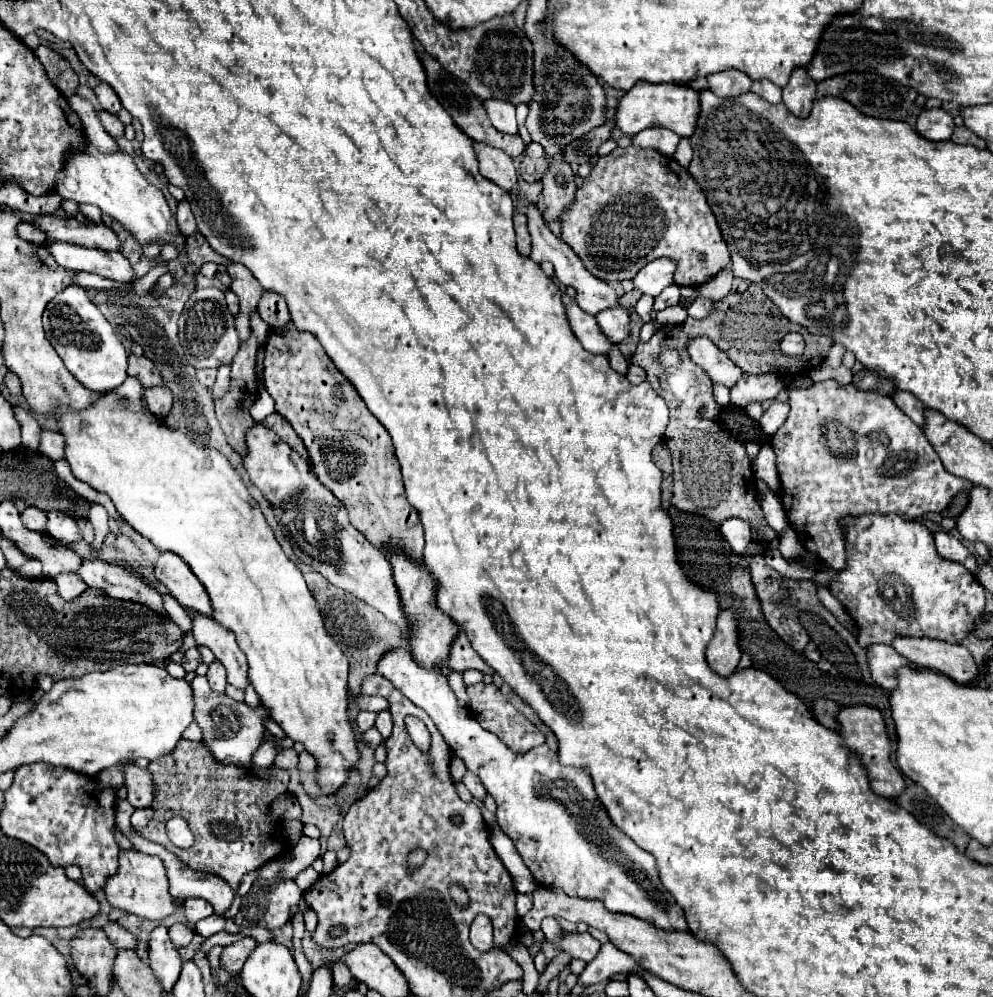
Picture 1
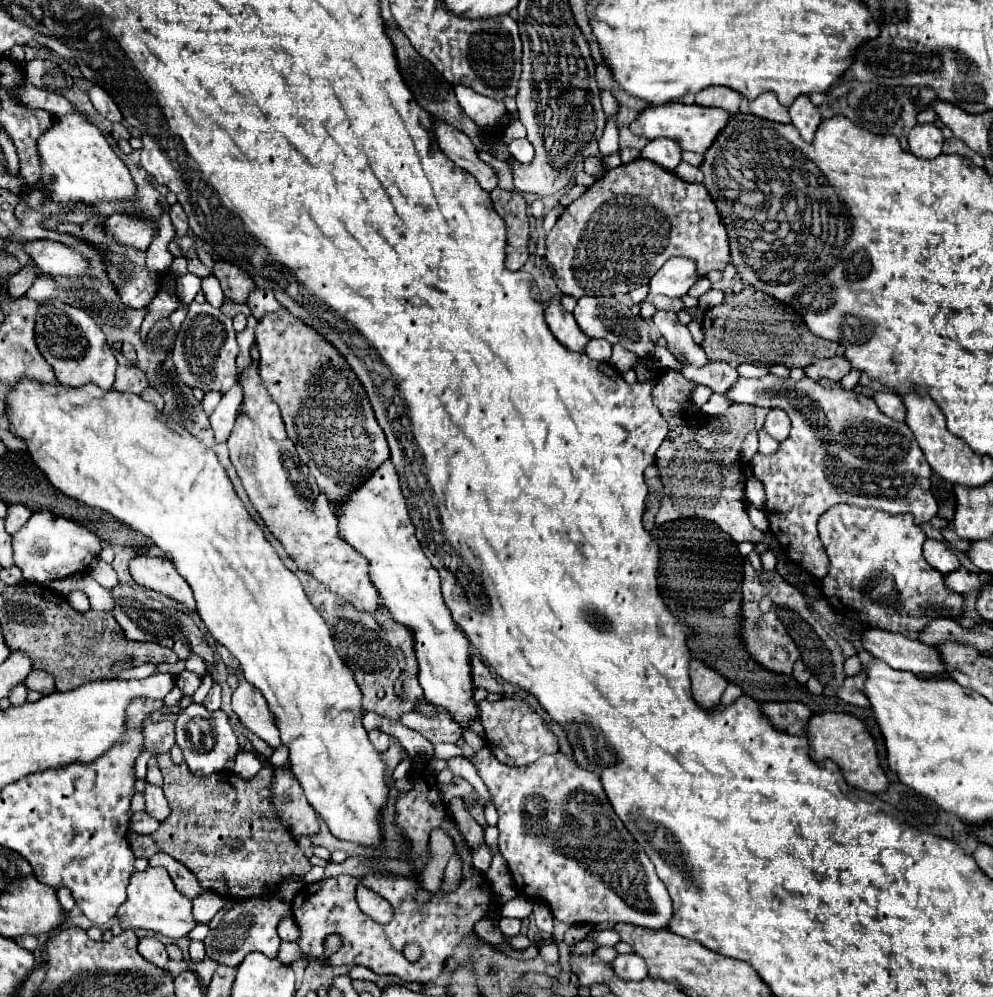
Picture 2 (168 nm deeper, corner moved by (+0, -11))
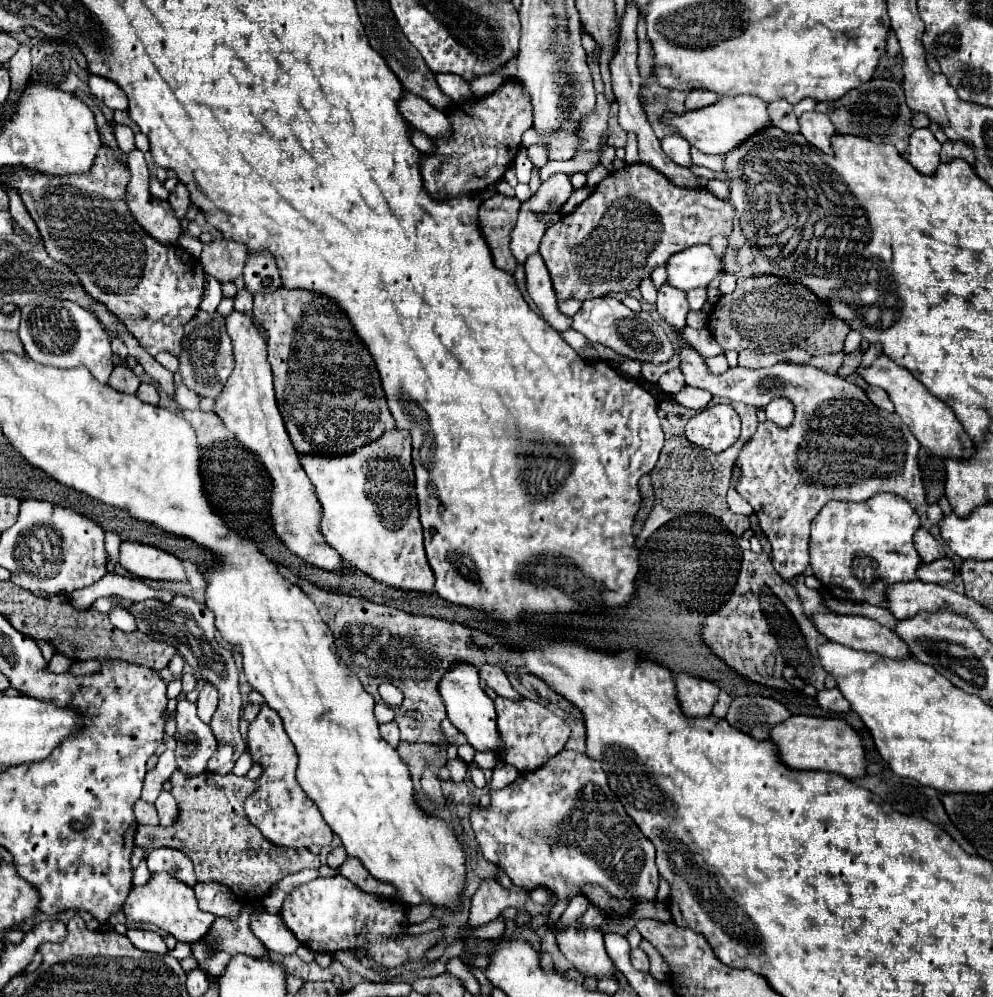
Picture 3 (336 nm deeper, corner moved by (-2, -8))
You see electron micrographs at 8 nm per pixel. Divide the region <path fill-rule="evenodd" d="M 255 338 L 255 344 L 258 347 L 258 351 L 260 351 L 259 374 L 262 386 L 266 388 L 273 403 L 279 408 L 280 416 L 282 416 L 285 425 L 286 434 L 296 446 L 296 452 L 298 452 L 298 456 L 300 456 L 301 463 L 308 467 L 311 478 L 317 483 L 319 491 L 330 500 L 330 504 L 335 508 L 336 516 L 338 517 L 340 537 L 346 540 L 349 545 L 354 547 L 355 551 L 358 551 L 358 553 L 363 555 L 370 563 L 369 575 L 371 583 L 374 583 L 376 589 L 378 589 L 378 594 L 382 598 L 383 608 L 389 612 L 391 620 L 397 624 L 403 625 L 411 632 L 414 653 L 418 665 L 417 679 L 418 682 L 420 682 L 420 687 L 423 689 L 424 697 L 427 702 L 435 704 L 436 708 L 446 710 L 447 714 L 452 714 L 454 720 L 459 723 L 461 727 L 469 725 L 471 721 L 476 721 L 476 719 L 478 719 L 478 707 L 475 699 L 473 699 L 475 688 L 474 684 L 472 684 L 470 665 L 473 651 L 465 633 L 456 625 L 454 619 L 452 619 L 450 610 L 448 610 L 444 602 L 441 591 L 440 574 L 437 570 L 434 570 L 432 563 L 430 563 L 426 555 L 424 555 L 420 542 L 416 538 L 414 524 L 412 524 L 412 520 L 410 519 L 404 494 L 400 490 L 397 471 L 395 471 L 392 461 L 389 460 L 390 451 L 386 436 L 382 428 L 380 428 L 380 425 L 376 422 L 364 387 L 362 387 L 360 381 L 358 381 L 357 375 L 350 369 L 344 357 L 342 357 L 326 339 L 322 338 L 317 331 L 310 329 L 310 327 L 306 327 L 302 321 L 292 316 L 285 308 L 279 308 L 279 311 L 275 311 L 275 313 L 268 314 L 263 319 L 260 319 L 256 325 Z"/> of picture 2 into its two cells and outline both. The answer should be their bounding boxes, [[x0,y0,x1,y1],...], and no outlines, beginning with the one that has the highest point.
[[255,308,390,511],[336,460,478,727]]

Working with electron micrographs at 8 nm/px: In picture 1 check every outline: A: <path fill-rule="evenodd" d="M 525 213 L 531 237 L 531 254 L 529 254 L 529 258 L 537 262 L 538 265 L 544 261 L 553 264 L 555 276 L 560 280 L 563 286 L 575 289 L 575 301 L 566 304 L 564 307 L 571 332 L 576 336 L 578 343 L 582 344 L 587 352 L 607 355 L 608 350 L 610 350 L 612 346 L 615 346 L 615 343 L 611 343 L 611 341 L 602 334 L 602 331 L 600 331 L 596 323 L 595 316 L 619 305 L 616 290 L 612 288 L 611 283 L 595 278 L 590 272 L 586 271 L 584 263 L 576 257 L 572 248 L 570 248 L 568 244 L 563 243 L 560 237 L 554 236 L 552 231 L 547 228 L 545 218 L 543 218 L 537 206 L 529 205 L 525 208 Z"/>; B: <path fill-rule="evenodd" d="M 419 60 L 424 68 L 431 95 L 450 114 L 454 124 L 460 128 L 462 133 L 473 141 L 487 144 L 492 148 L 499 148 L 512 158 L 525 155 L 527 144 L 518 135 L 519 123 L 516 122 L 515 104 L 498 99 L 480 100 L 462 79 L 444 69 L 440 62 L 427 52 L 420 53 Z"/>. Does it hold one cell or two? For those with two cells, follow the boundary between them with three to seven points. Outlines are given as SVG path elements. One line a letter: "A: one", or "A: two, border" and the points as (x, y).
A: two, border (574, 303), (584, 311), (594, 316)
B: two, border (481, 100), (481, 106), (487, 118), (499, 131), (517, 135)

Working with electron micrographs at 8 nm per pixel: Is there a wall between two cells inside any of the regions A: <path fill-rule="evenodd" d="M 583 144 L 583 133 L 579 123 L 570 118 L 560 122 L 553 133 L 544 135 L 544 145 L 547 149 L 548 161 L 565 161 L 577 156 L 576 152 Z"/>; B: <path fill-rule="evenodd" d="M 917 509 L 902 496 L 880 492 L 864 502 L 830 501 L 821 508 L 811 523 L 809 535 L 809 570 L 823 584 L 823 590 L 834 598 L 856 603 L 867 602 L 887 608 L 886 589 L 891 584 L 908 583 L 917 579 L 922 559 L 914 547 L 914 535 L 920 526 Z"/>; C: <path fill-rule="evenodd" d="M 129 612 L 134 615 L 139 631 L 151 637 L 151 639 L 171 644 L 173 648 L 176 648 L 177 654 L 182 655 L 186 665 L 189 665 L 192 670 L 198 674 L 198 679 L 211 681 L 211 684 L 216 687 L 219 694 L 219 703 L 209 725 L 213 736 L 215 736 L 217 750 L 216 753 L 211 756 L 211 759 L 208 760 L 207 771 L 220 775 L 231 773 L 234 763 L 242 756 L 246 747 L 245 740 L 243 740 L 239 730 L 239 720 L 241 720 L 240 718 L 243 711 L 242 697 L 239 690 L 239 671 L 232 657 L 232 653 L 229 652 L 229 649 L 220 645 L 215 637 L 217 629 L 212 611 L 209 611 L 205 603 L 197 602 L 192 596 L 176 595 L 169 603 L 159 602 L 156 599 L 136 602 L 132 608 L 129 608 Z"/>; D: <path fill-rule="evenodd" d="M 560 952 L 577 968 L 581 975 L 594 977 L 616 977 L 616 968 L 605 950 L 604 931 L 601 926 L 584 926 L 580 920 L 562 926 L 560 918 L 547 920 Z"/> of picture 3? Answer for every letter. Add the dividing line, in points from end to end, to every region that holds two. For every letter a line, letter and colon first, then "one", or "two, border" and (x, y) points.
A: one
B: one
C: one
D: one

